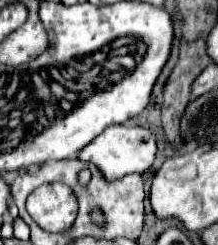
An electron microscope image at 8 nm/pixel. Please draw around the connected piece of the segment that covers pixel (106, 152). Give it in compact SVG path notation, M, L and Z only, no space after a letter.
M112 125L102 135L98 135L92 143L88 143L80 151L78 159L94 163L106 175L106 179L112 181L128 173L148 171L156 159L156 153L158 153L158 141L150 129L138 125Z

